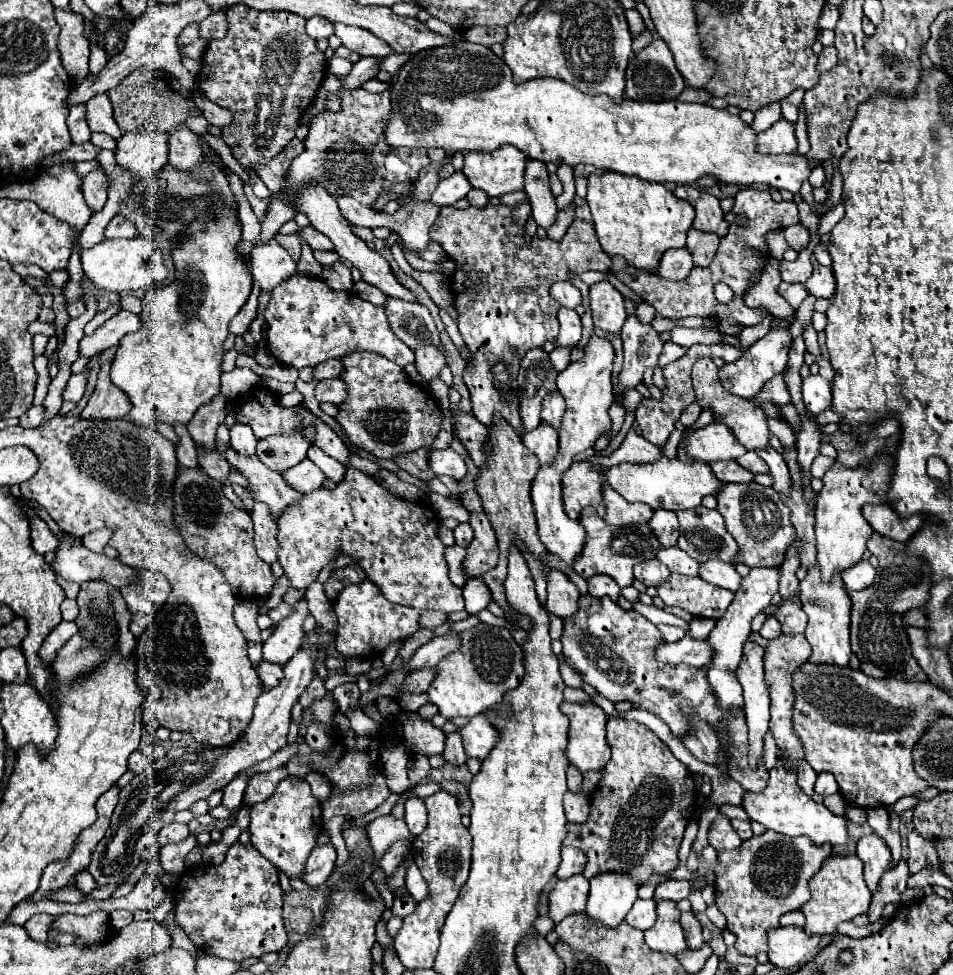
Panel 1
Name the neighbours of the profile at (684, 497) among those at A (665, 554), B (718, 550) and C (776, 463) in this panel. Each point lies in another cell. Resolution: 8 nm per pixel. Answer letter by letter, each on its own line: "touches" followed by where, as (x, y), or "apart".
A: apart
B: touches (687, 508)
C: apart

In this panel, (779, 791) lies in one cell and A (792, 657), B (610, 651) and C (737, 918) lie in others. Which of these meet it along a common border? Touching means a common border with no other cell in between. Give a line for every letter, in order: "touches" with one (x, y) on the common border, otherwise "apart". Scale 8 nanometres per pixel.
A: touches (786, 766)
B: touches (764, 787)
C: touches (802, 835)

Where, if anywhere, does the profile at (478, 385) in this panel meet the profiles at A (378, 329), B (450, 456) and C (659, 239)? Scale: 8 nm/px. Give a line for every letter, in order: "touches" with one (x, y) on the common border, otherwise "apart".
A: apart
B: apart
C: touches (599, 242)

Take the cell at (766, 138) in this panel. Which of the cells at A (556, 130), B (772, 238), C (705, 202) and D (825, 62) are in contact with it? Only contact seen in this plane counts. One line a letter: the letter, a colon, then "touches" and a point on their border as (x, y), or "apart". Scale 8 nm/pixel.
A: touches (770, 152)
B: apart
C: apart
D: apart

